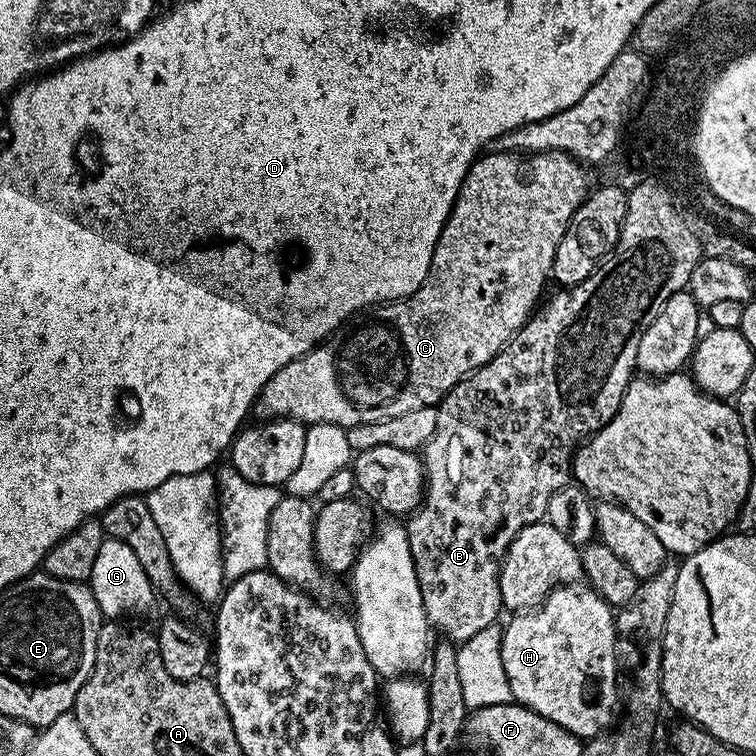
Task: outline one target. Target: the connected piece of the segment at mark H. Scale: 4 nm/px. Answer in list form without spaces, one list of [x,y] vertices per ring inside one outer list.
[[[573,582],[553,590],[539,608],[513,615],[511,619],[502,628],[502,670],[506,670],[513,701],[542,714],[542,718],[550,718],[550,722],[558,722],[558,726],[575,736],[595,738],[607,733],[615,720],[617,723],[622,708],[620,656],[616,653],[618,633],[612,605],[587,583]]]

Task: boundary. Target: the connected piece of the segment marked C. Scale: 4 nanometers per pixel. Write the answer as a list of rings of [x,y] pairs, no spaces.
[[[503,150],[489,151],[481,155],[470,166],[466,178],[456,195],[456,201],[452,212],[444,224],[442,234],[434,246],[434,254],[430,262],[428,276],[424,284],[413,296],[405,296],[403,300],[394,300],[381,303],[363,314],[347,321],[336,329],[322,344],[317,344],[306,354],[294,358],[286,366],[282,366],[266,382],[266,386],[256,397],[255,411],[261,412],[264,418],[291,418],[299,420],[301,424],[333,424],[342,429],[350,429],[366,422],[378,422],[386,418],[398,418],[398,414],[406,414],[406,410],[418,410],[419,408],[431,408],[439,405],[452,387],[464,377],[481,368],[490,358],[497,356],[507,346],[509,340],[528,323],[534,309],[541,303],[540,295],[544,292],[544,283],[549,283],[552,274],[554,254],[558,250],[558,242],[562,242],[562,234],[566,234],[570,218],[574,210],[587,198],[590,191],[585,165],[567,152],[534,152],[525,154],[522,152],[506,152]]]

